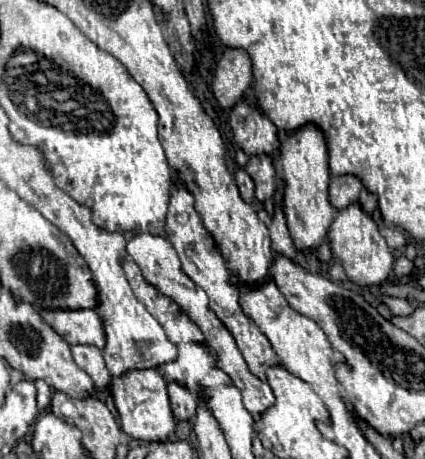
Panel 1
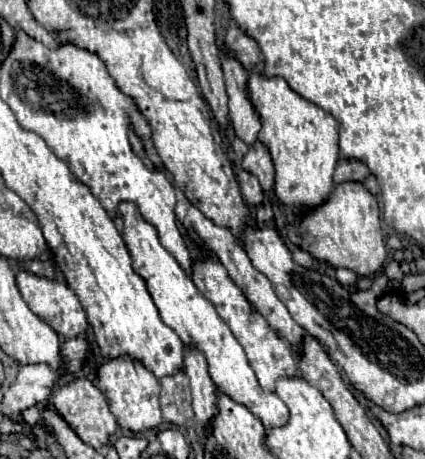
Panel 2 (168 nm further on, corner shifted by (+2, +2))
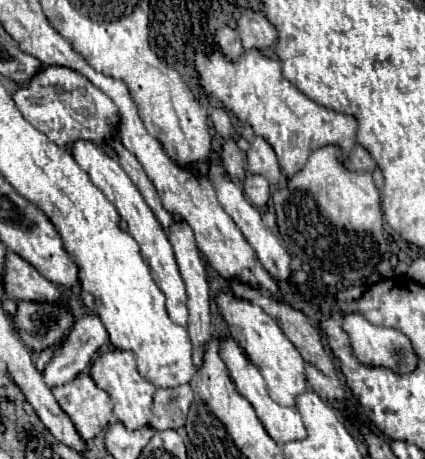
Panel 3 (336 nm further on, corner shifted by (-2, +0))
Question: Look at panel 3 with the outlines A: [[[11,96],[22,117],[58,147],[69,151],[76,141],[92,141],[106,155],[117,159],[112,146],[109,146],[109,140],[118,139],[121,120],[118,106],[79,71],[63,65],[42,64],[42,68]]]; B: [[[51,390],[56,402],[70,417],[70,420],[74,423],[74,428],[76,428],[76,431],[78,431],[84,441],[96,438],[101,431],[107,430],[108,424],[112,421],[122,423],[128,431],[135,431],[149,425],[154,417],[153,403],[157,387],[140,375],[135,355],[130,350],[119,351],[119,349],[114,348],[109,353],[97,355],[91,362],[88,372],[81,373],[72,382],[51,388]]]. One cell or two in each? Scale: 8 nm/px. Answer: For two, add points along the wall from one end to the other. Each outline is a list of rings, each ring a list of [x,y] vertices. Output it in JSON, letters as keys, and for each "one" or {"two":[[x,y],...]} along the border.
{"A":"one","B":{"two":[[87,373],[109,397],[114,420]]}}

